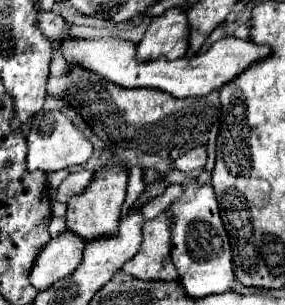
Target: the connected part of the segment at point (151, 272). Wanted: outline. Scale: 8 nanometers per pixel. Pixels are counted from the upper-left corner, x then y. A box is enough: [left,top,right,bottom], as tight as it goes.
[123,210,177,280]

